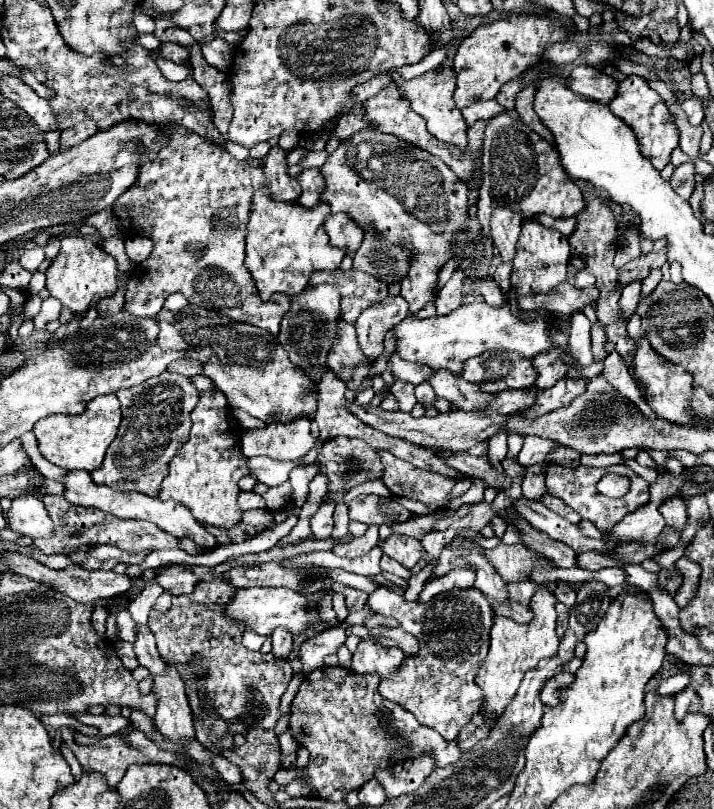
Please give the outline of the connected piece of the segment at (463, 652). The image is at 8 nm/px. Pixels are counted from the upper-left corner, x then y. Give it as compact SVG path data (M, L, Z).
M377 585L369 595L369 603L373 611L395 617L401 629L419 641L419 653L407 657L399 673L381 679L379 693L399 703L413 713L419 723L435 729L441 737L457 739L459 731L479 713L479 685L475 685L475 675L489 651L489 631L495 615L491 605L475 587L441 593L429 603L405 603L401 595L383 585Z

